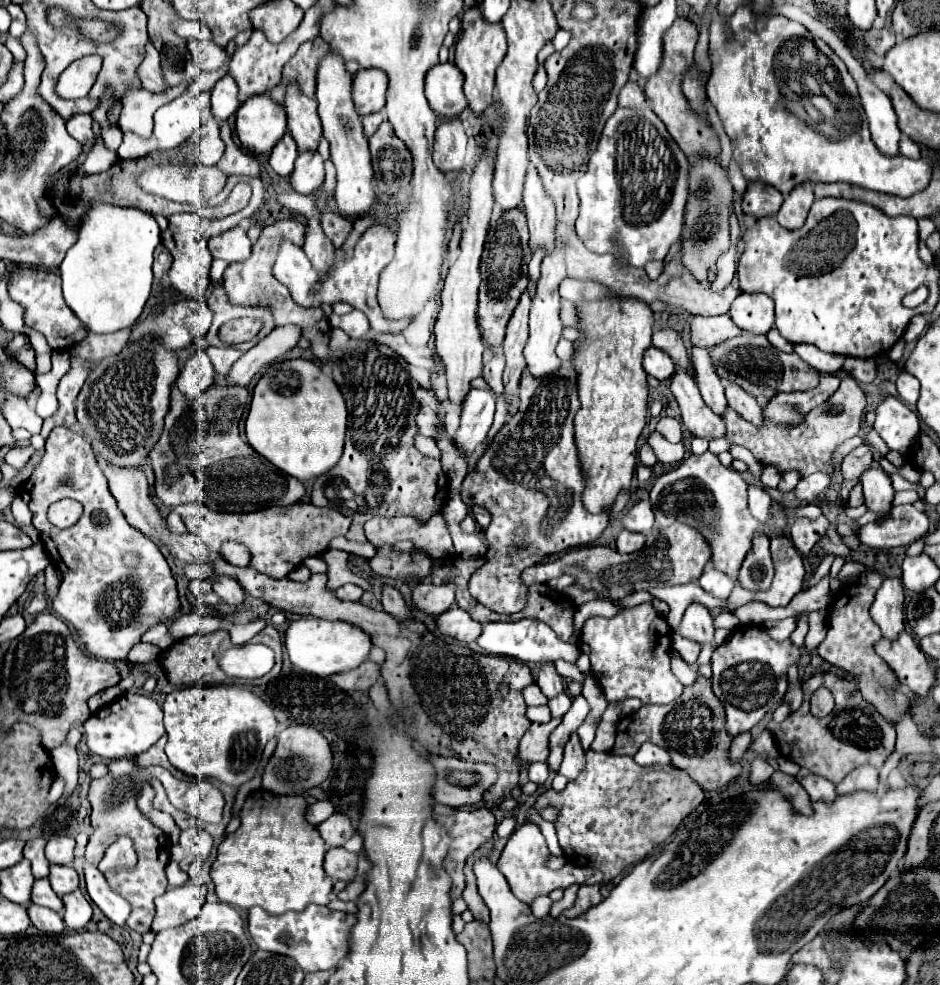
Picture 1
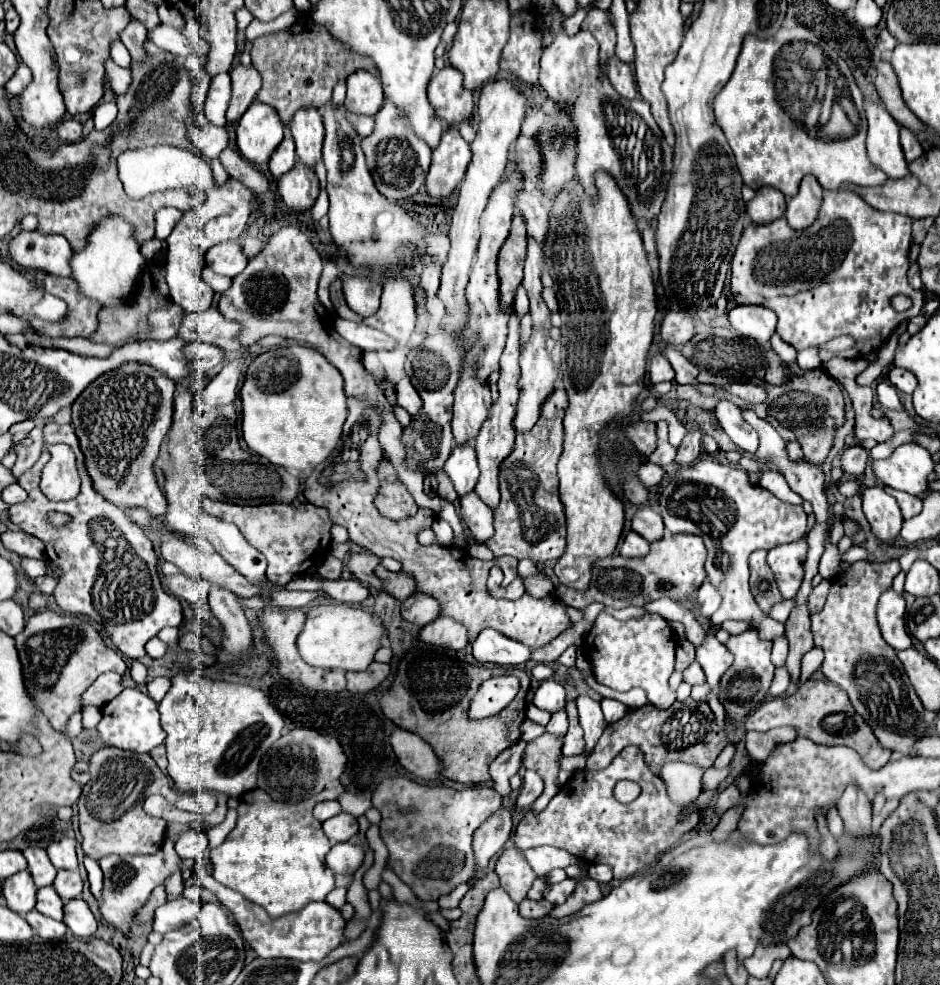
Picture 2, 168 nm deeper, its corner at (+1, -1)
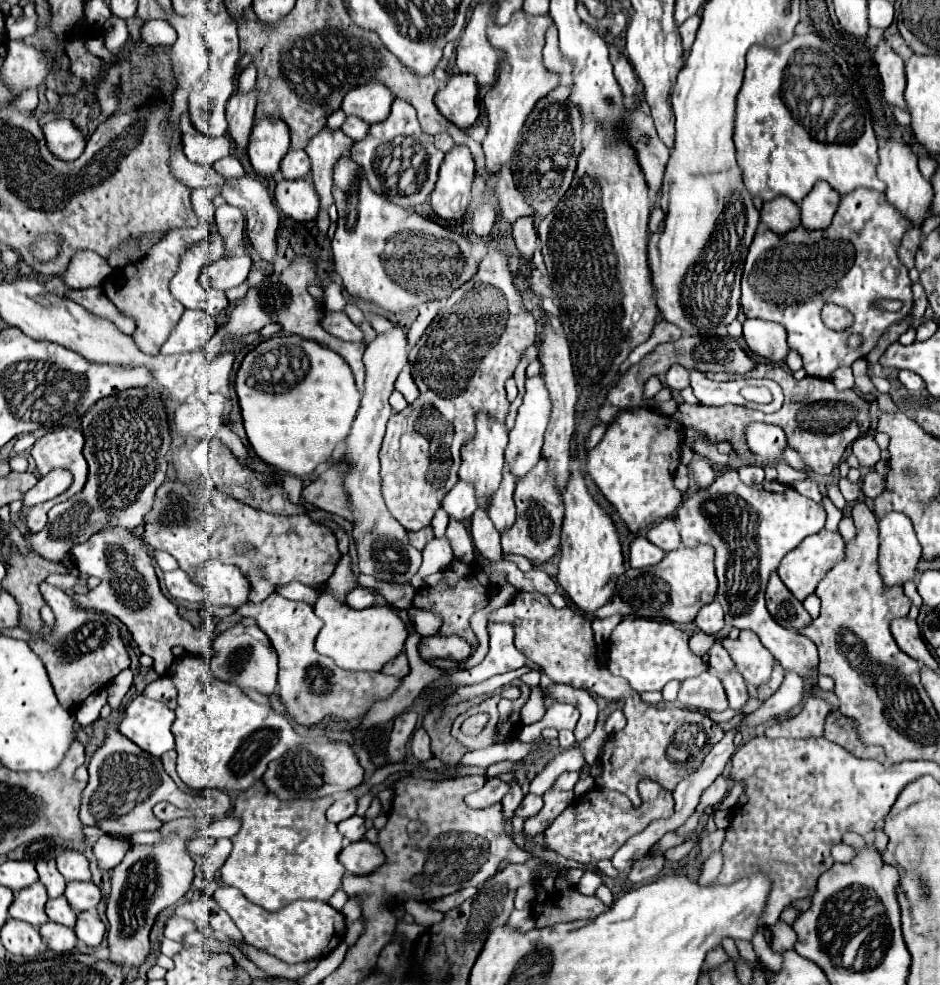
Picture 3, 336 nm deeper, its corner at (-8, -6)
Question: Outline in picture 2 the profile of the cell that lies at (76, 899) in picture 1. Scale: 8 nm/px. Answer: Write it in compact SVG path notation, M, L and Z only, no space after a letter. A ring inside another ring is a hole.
M81 898L69 900L65 904L65 918L63 922L67 924L67 928L79 936L79 938L93 938L95 930L97 930L97 920L93 916L93 912L89 910L87 902Z

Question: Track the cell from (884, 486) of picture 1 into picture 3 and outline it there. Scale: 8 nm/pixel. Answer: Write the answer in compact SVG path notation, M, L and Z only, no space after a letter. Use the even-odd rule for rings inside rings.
M890 511L880 519L880 575L886 585L914 577L920 559L920 543L910 519Z

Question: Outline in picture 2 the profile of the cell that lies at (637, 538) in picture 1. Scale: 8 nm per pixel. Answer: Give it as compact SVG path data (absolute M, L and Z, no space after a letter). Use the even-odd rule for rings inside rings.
M629 532L619 548L619 554L623 558L641 558L641 556L647 556L649 554L649 542L639 536L637 532Z

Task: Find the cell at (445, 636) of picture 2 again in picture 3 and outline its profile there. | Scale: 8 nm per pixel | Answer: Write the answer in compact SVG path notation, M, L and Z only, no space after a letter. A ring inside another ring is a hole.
M458 635L422 637L418 649L420 649L420 657L426 661L442 657L442 659L454 659L460 663L460 661L466 661L472 653L470 643L464 643L464 639Z

